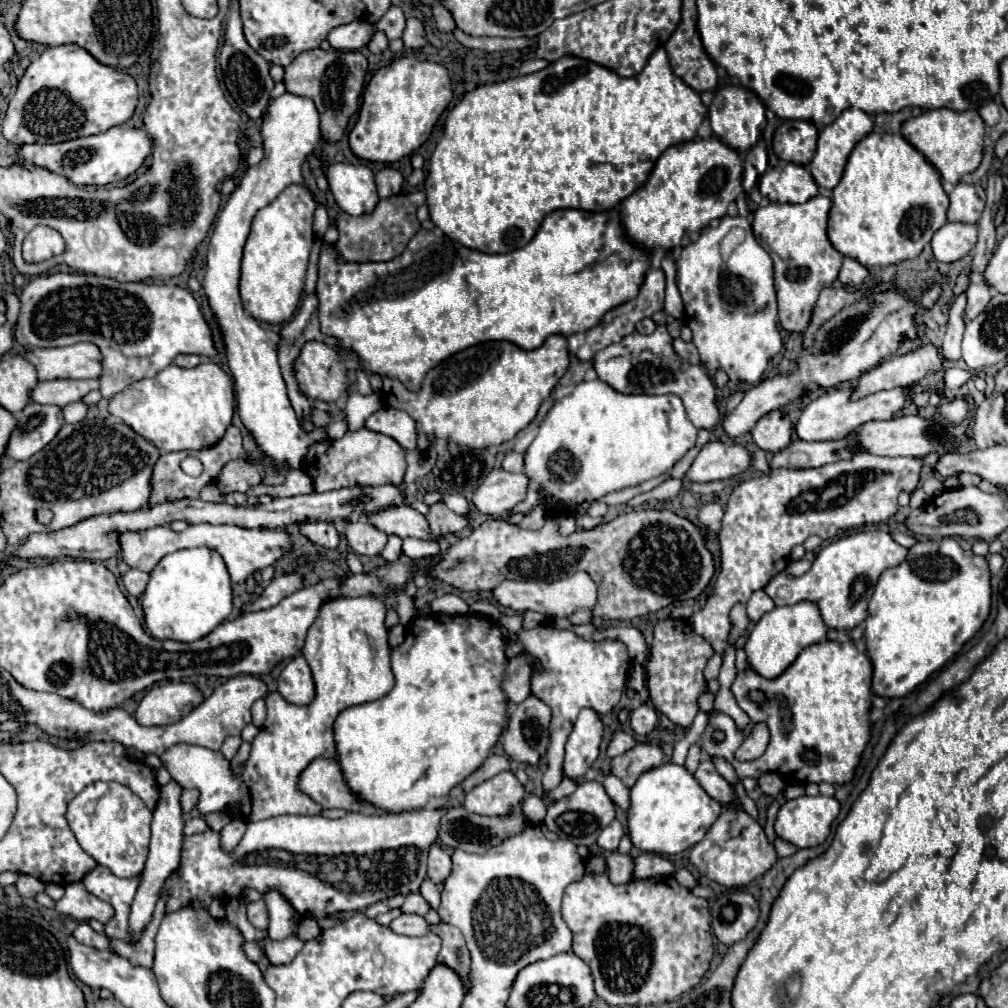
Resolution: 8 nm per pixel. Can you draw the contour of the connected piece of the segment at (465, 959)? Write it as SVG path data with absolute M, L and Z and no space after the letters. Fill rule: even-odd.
M446 922L432 924L432 932L442 938L442 950L438 954L438 962L456 970L460 974L460 978L464 980L464 984L468 986L470 954L468 954L468 948L464 944L464 936L460 934L460 930L456 930L454 926L450 926Z

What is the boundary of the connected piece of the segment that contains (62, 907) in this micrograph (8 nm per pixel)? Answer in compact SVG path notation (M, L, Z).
M72 882L66 886L66 894L56 902L56 910L80 922L96 918L104 924L112 916L112 906L90 894L82 882Z

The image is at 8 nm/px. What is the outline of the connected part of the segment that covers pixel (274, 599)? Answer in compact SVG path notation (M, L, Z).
M296 572L292 574L284 574L284 576L278 576L274 578L266 590L262 592L262 596L256 600L256 602L248 602L244 604L244 610L250 612L250 610L262 610L262 608L270 608L270 606L276 606L284 596L300 590L304 586L304 578Z

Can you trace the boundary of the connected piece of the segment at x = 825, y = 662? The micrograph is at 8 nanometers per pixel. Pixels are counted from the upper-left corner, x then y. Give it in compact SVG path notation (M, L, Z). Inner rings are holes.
M826 640L826 642L818 642L818 644L812 644L808 648L802 650L802 654L790 664L790 668L778 676L776 680L768 680L768 678L762 678L758 676L754 670L744 670L736 676L734 684L732 684L732 692L736 696L736 702L738 706L750 716L750 722L766 722L768 728L770 728L770 744L766 748L766 752L758 758L758 760L750 760L750 762L738 762L734 758L734 752L738 750L738 746L742 744L742 740L748 736L750 732L750 726L746 730L740 730L736 726L736 722L726 716L726 714L714 714L702 734L702 748L708 756L722 756L726 758L734 770L736 770L736 776L742 780L742 778L754 778L758 780L762 774L766 772L776 772L780 774L786 782L790 784L820 784L820 782L828 782L828 784L834 784L834 786L840 786L840 784L846 784L854 778L854 772L860 764L860 758L862 758L862 752L870 740L870 728L872 728L872 720L870 720L870 710L872 710L872 662L866 654L858 652L856 646L852 642L832 642L832 640ZM754 688L760 688L764 694L766 694L766 706L760 708L756 706L754 702L750 702L748 698L748 692L754 690ZM714 732L724 732L724 740L722 742L716 742L712 738ZM804 750L812 750L814 752L814 760L804 760L802 758L802 752Z

